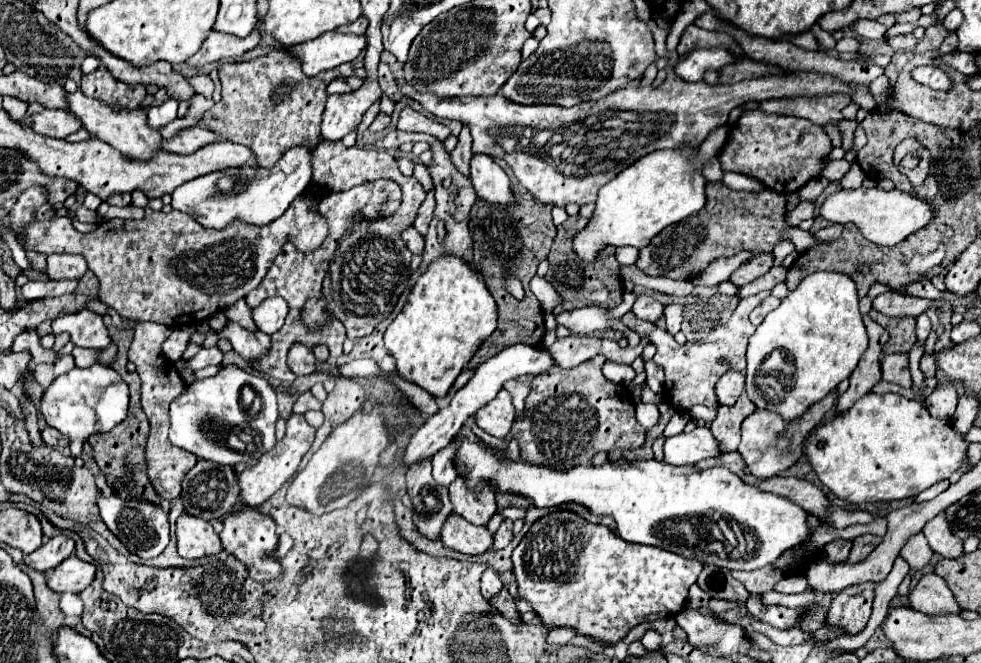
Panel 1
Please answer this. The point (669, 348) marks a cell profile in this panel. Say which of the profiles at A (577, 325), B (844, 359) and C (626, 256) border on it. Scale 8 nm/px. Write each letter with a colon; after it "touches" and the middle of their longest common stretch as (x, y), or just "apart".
A: touches (627, 326)
B: touches (746, 347)
C: apart

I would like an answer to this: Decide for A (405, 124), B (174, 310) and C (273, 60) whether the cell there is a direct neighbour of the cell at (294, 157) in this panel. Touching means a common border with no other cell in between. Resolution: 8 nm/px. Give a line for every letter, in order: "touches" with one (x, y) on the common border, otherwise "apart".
A: apart
B: touches (236, 220)
C: touches (283, 154)

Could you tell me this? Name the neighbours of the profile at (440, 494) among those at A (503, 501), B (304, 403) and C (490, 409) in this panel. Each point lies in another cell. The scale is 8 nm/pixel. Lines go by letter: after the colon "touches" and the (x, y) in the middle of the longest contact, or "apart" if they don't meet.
A: apart
B: apart
C: apart

